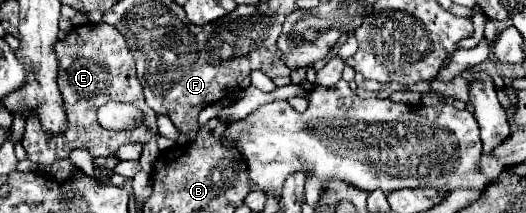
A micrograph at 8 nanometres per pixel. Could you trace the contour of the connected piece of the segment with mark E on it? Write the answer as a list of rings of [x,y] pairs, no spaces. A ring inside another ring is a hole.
[[[92,22],[74,26],[66,34],[64,40],[56,40],[54,50],[58,58],[58,86],[62,90],[70,128],[64,134],[48,136],[40,128],[38,118],[36,116],[30,118],[24,138],[22,138],[22,146],[26,148],[34,164],[50,166],[58,160],[68,158],[70,152],[76,148],[84,148],[90,152],[92,158],[98,158],[98,156],[110,156],[122,144],[128,144],[128,142],[142,142],[142,144],[150,142],[150,138],[156,134],[156,114],[150,108],[146,108],[142,84],[136,78],[134,56],[130,54],[130,48],[126,46],[126,38],[114,26],[92,24]],[[110,100],[130,102],[138,106],[146,114],[144,124],[126,132],[104,130],[96,120],[96,110],[104,102],[110,102]]]

